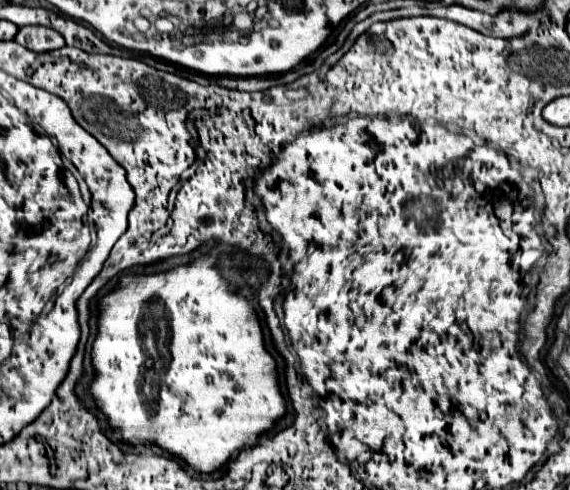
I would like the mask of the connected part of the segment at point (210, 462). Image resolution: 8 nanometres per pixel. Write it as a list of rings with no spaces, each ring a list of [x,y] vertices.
[[[199,258],[193,264],[181,266],[177,270],[165,272],[165,274],[153,274],[153,276],[135,276],[125,274],[119,282],[119,286],[107,294],[101,302],[101,316],[99,316],[99,332],[93,344],[93,366],[97,370],[95,384],[91,386],[91,394],[97,402],[97,406],[107,414],[109,426],[117,432],[117,436],[129,444],[159,444],[161,450],[169,452],[177,460],[185,462],[193,470],[201,474],[211,474],[219,470],[233,454],[237,454],[245,444],[251,446],[257,442],[259,434],[263,430],[273,428],[275,420],[285,414],[285,398],[279,392],[279,382],[275,374],[275,360],[269,352],[263,350],[263,332],[259,326],[259,320],[255,316],[253,300],[245,296],[241,288],[233,288],[227,284],[227,280],[221,276],[215,258]]]

